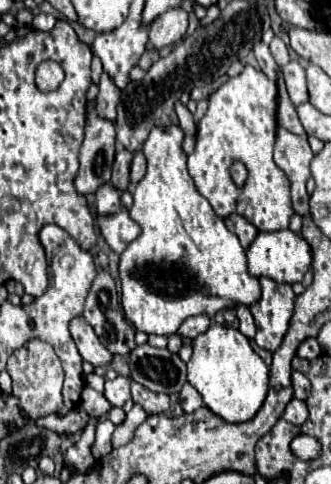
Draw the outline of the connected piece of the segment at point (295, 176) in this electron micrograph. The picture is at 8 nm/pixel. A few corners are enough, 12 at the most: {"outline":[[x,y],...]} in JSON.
{"outline":[[279,126],[275,164],[291,182],[299,216],[309,212],[305,182],[313,152],[307,136]]}

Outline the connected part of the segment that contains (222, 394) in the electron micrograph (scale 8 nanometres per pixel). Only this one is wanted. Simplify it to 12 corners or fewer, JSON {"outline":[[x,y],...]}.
{"outline":[[211,324],[189,384],[229,424],[265,402],[269,368],[249,338]]}

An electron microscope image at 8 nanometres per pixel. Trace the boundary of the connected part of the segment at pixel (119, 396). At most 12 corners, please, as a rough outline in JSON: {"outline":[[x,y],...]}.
{"outline":[[129,378],[105,380],[105,398],[123,406],[129,394]]}

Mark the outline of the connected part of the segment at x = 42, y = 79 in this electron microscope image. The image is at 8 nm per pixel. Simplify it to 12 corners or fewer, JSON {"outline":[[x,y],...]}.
{"outline":[[45,60],[35,70],[41,92],[57,90],[63,68]]}

